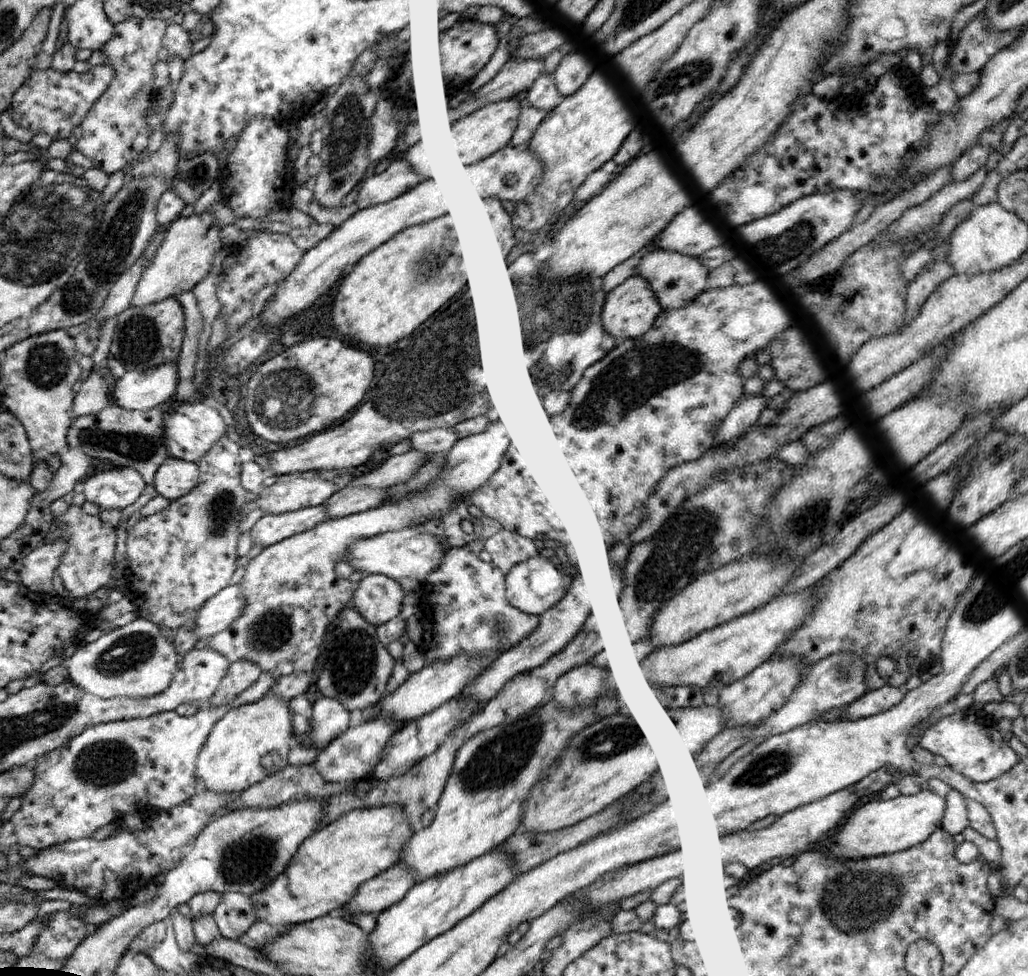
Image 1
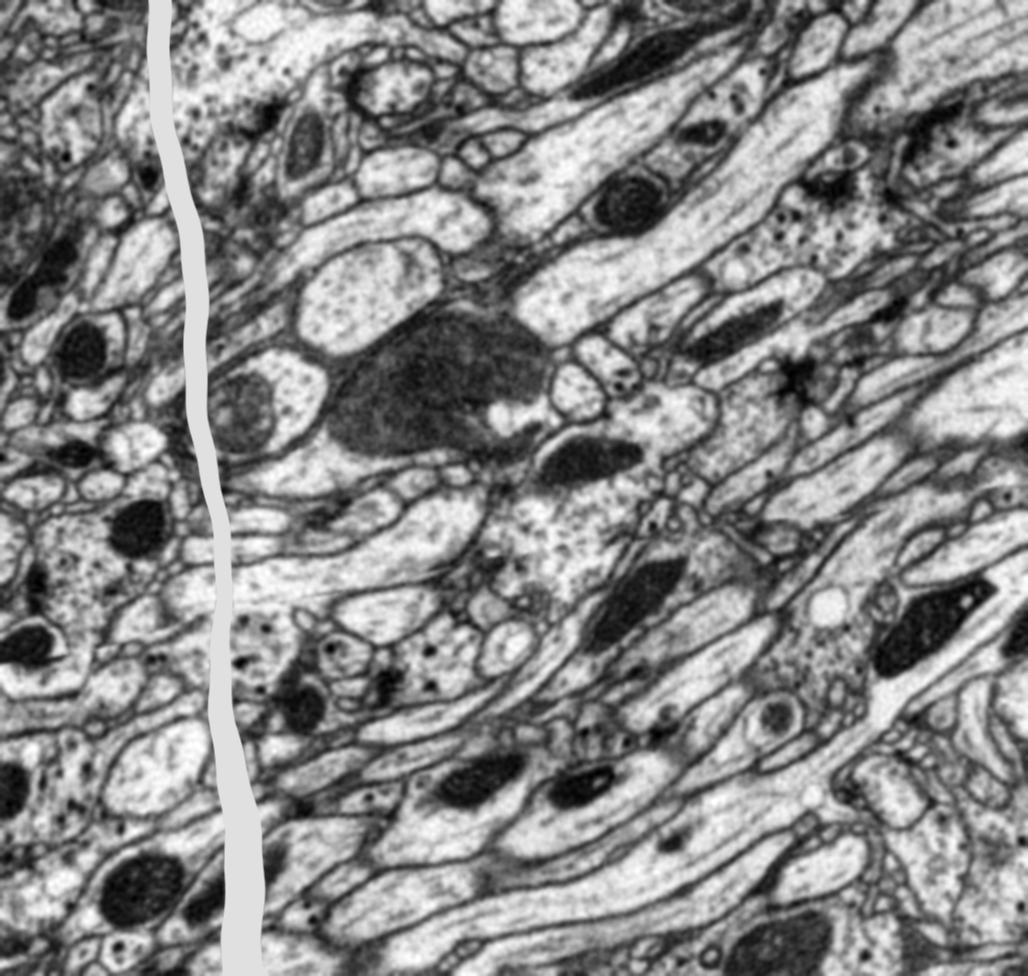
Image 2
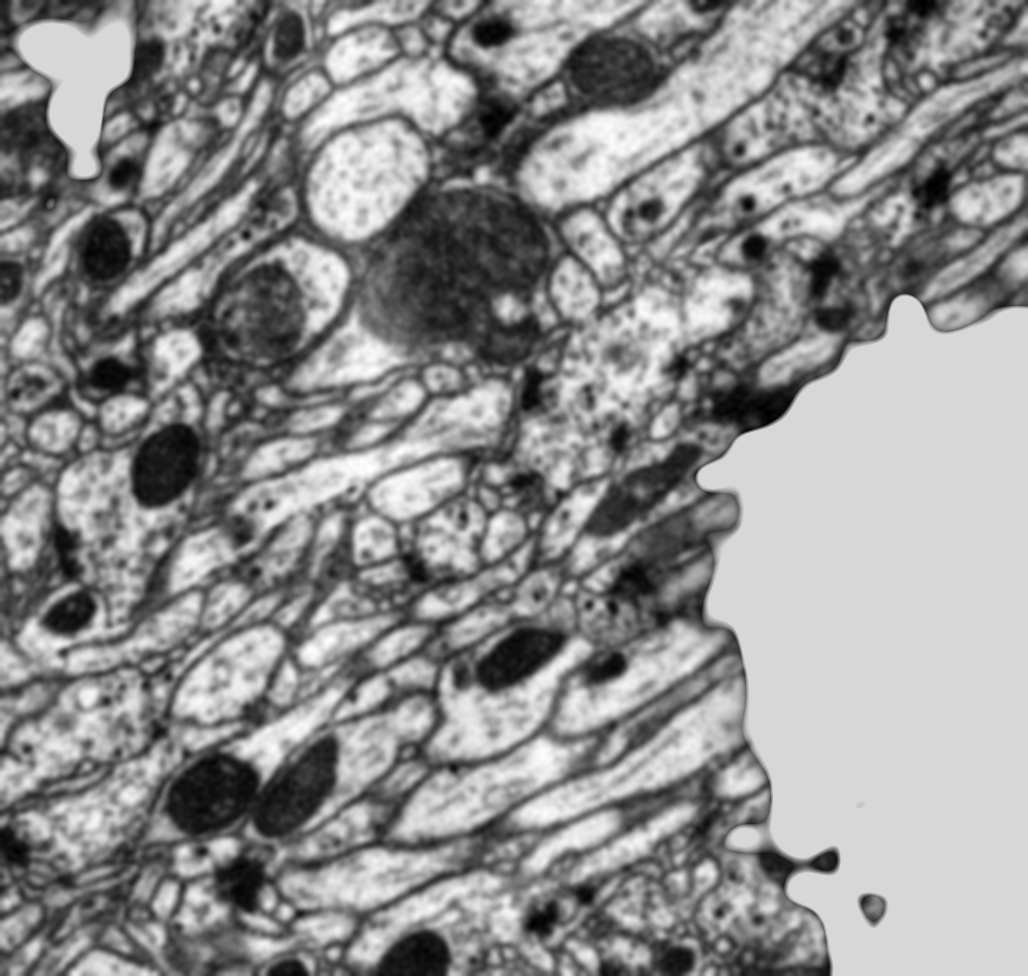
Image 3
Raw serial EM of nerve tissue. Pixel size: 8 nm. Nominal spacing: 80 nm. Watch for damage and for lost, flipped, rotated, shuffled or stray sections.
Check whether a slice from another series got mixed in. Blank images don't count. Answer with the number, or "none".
none

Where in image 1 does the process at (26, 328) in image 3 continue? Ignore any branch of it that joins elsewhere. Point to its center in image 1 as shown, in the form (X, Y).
(96, 394)

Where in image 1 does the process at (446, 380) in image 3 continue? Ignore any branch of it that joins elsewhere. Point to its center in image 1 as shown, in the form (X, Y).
(431, 441)

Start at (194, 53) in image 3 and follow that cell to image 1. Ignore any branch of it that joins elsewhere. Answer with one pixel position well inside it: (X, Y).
(277, 47)

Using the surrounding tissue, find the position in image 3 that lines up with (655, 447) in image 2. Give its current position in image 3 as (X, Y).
(673, 339)

